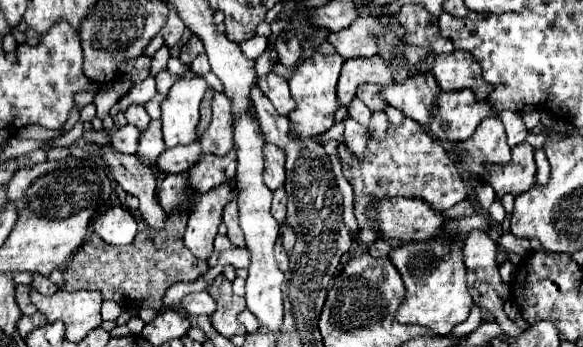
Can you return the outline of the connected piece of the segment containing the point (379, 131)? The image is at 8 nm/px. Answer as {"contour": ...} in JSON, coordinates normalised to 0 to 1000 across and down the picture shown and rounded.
{"contour":[[[645,320],[638,326],[638,343],[631,354],[631,378],[638,395],[655,395],[662,383],[662,366],[666,366],[666,337],[659,320]]]}

